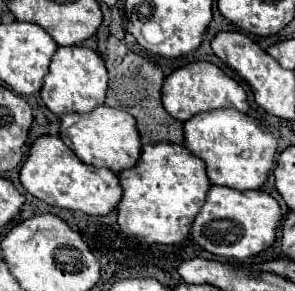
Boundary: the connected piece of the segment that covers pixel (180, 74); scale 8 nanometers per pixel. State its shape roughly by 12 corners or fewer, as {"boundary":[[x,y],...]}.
{"boundary":[[209,61],[163,83],[179,121],[213,109],[249,111],[243,87]]}

